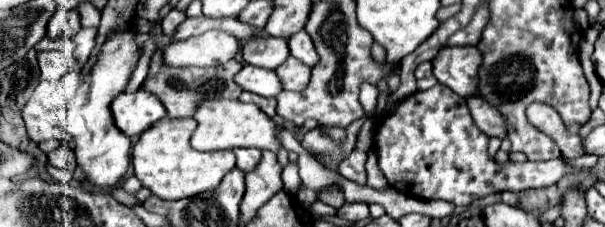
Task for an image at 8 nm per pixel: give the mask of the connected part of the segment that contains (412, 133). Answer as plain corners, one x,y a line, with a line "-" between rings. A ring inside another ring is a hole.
440,84
408,96
394,114
376,126
374,138
380,170
392,188
422,200
446,200
458,208
470,206
474,198
478,200
492,192
546,188
566,174
586,170
568,164
564,156
546,162
506,162
500,168
488,158
488,136
476,128
466,100

